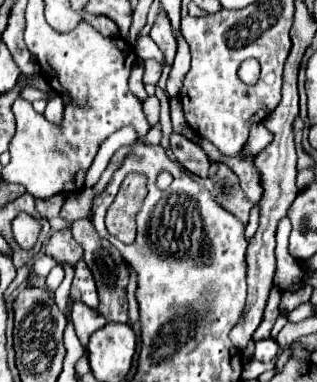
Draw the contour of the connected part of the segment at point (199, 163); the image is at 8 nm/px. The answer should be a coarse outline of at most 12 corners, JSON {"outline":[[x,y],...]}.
{"outline":[[172,134],[176,160],[200,178],[208,178],[208,156],[200,146]]}

